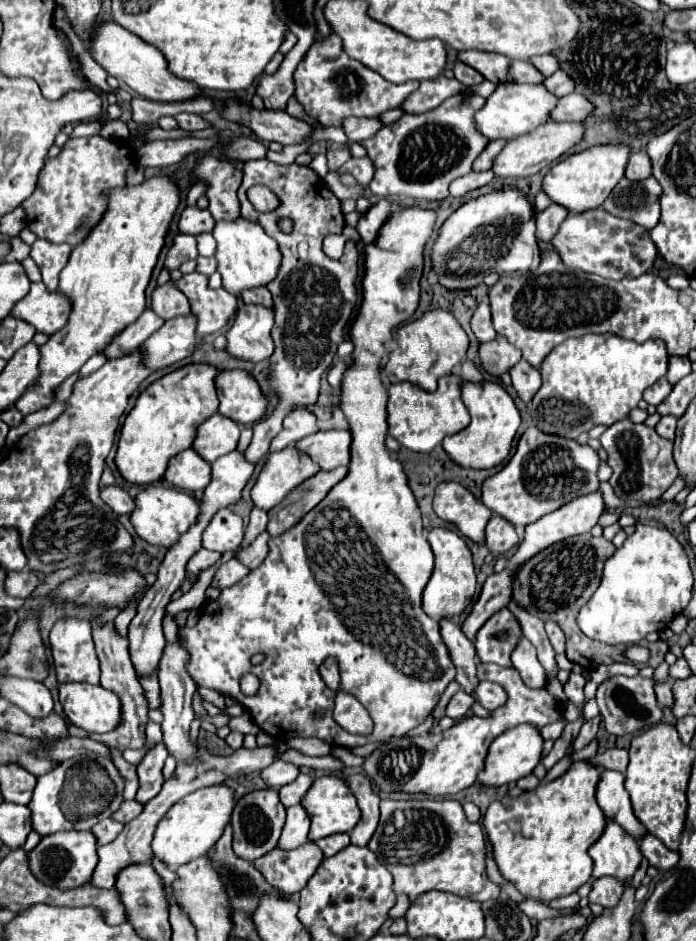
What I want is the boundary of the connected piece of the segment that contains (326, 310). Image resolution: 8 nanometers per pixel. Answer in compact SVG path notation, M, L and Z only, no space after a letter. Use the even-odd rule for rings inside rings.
M258 159L258 161L246 161L244 167L242 167L242 173L244 173L244 179L242 179L242 185L238 189L238 199L240 199L240 205L242 205L242 215L244 219L248 221L256 221L264 227L264 231L278 241L280 245L280 251L282 251L282 265L280 265L280 271L276 275L276 279L268 285L272 297L274 297L274 313L276 313L276 323L272 327L272 339L274 339L274 353L270 357L270 383L272 383L272 389L274 389L274 395L278 397L278 405L270 411L270 415L264 419L264 421L256 421L252 427L254 427L254 437L252 437L252 443L248 445L246 449L246 459L252 461L252 463L258 463L266 453L268 453L268 447L270 447L270 441L280 433L280 427L282 427L282 419L296 407L308 407L308 405L314 405L318 401L318 389L320 389L320 377L324 371L328 371L328 367L332 367L332 361L334 361L334 355L336 355L336 349L338 345L346 339L344 337L344 331L346 331L346 325L358 305L358 291L356 291L356 277L358 277L358 249L356 249L356 243L354 241L346 241L346 247L344 247L344 255L340 259L330 259L324 251L322 251L322 241L326 235L330 233L342 233L344 229L344 215L342 215L342 209L340 209L340 201L334 197L334 193L326 187L324 179L318 177L310 167L304 167L304 165L298 165L298 163L292 163L292 165L278 165L270 159ZM252 185L266 185L280 201L280 205L270 211L270 213L262 213L262 211L256 211L252 207L252 203L248 203L248 197L246 197L246 191L252 187ZM280 217L290 217L294 221L294 231L288 235L288 233L282 233L278 227L276 227L276 219Z

